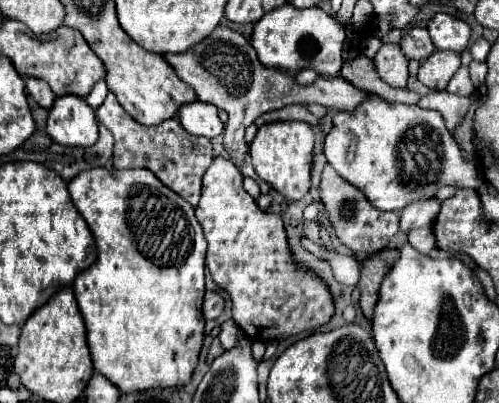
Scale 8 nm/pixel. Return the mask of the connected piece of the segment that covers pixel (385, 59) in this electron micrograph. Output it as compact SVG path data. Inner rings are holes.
M384 43L380 51L372 59L376 73L382 81L386 81L390 87L406 87L408 81L408 59L402 53L400 45L396 43Z

